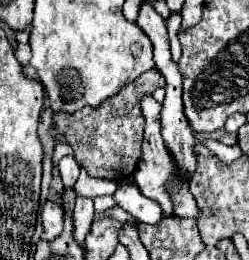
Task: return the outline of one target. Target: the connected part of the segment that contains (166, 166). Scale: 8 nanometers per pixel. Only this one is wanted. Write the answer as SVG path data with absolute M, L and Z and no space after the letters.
M151 95L143 99L143 117L145 117L145 139L143 139L143 155L141 161L137 165L133 177L139 187L139 191L157 201L163 209L163 213L173 213L173 203L171 203L171 195L167 195L167 187L171 183L179 183L179 171L175 171L175 163L171 163L171 151L167 151L167 145L163 143L161 137L161 123L159 123L159 115L161 115L161 103L155 101Z

